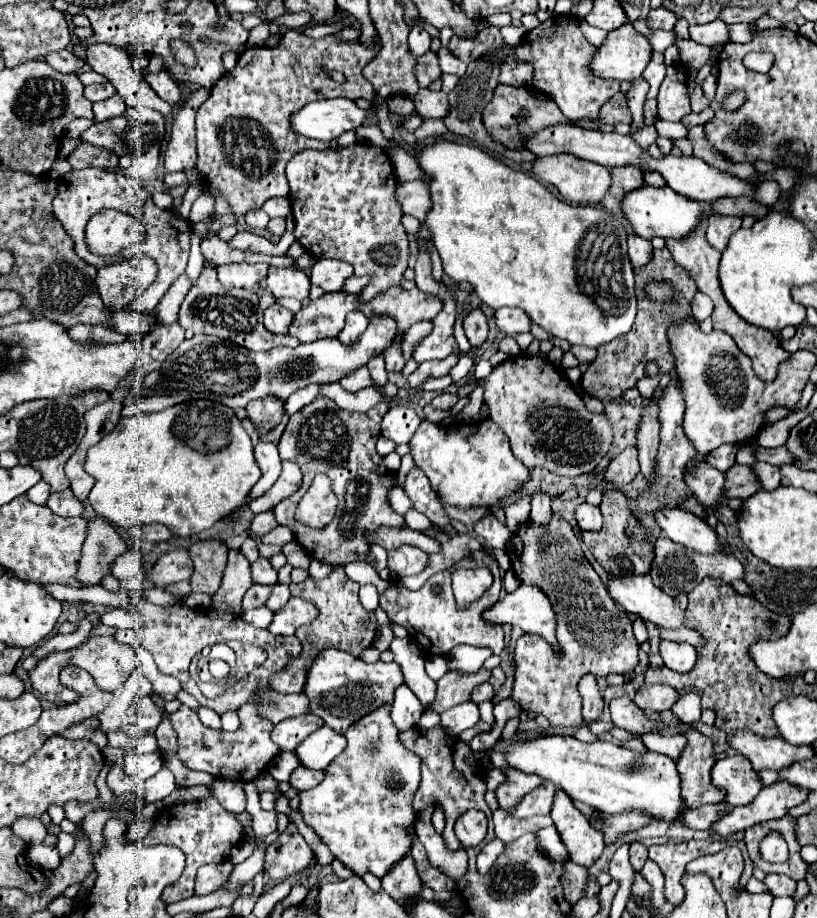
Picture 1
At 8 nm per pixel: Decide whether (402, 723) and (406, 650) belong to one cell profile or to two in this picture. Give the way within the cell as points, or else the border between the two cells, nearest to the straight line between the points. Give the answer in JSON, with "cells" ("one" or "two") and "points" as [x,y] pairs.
{"cells":"two","points":[[404,683],[408,685],[408,688],[412,690],[412,692],[416,695],[416,698],[419,698],[419,701],[423,703],[423,709],[425,711]]}

